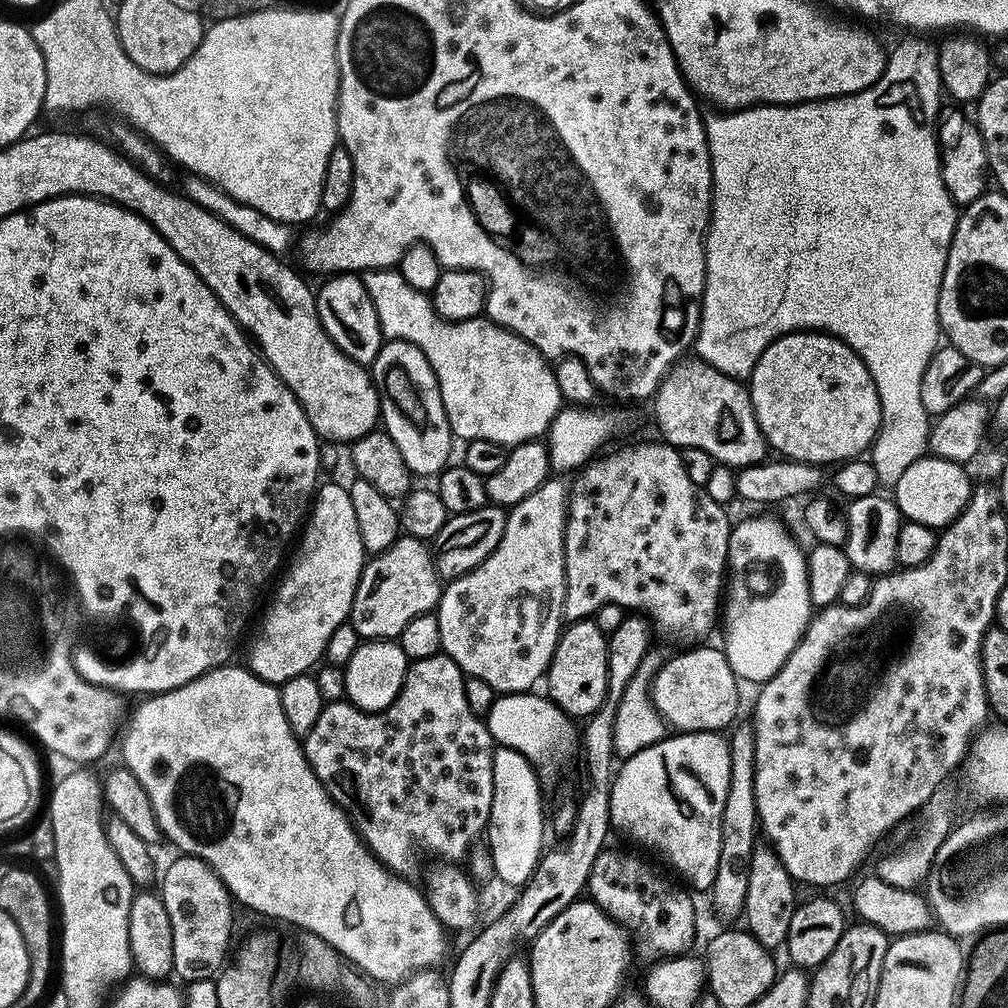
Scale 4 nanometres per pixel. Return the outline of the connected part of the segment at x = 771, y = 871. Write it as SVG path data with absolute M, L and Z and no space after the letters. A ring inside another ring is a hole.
M757 846L750 858L750 886L746 886L746 902L742 913L745 920L746 930L758 942L769 950L784 948L784 939L790 930L790 918L794 918L794 910L798 903L796 897L798 885L792 879L792 875L782 866L771 846Z

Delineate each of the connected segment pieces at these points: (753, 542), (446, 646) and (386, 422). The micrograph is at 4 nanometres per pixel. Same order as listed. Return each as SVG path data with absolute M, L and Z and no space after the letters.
M752 516L749 520L744 520L739 525L733 527L730 538L728 539L728 567L726 569L726 599L722 604L722 628L724 624L724 644L722 643L722 651L724 657L730 662L730 670L734 670L737 681L745 682L749 680L755 686L763 686L770 678L774 678L774 674L778 674L778 670L782 670L782 666L786 662L786 658L790 658L790 654L794 650L794 646L798 646L798 642L802 638L802 634L808 628L808 621L814 615L812 607L812 599L810 598L810 590L808 589L808 558L805 549L800 549L796 545L796 540L775 520L772 516Z
M549 478L530 498L522 498L522 502L511 505L507 509L506 530L502 530L502 542L474 570L462 574L462 578L447 581L443 585L440 602L434 611L438 618L438 630L442 630L442 652L449 656L464 671L465 677L481 680L488 688L493 688L493 693L507 694L509 692L526 692L535 689L535 684L545 679L548 667L552 661L554 650L560 641L560 633L565 627L564 619L564 599L566 598L566 570L564 569L564 535L566 534L566 522L568 521L568 494L570 491L567 483L563 484L563 479Z
M385 339L374 362L370 365L370 375L376 386L376 393L380 395L380 420L383 431L387 432L390 438L394 438L394 446L398 446L398 451L402 453L402 458L413 477L439 477L440 473L449 467L448 455L452 452L454 433L444 409L438 378L430 362L426 362L426 354L422 354L422 350L414 346L414 342Z

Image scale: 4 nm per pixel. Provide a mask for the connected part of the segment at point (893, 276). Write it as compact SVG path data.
M908 38L904 40L896 49L889 51L886 56L884 73L864 92L855 92L849 96L833 96L831 100L807 100L804 104L770 104L767 106L753 106L751 108L741 108L739 110L716 110L713 116L710 114L704 116L704 132L708 135L708 153L712 155L712 206L710 209L710 227L706 232L704 241L704 299L700 302L700 328L696 332L694 341L694 352L704 363L714 366L722 374L735 376L737 378L751 377L754 366L758 358L780 337L788 335L790 332L801 330L819 330L829 336L835 336L836 339L843 342L848 348L855 352L856 357L866 366L874 386L878 390L880 399L880 431L875 440L872 441L870 449L870 459L874 470L878 470L878 478L881 485L894 486L898 478L902 478L902 470L910 466L910 462L919 460L921 456L929 451L928 433L930 431L930 414L922 406L922 374L930 362L930 358L936 352L938 345L942 340L940 330L940 319L938 318L938 298L940 297L940 283L944 277L944 267L948 257L948 247L952 244L952 235L956 229L956 218L958 215L957 205L954 203L952 196L944 186L941 176L940 149L937 145L937 125L938 117L942 107L942 85L940 82L940 71L936 65L938 52L935 47L931 48L922 38Z

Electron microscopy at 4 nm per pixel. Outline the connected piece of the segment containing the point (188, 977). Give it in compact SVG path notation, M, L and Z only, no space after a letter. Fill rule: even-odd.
M183 854L175 858L177 860L170 861L165 872L163 869L158 895L166 906L166 914L170 914L170 930L174 930L172 971L177 977L180 975L184 979L185 985L189 985L211 980L219 976L225 967L230 956L228 943L232 940L234 901L222 878L218 878L215 870L202 862L202 858Z

